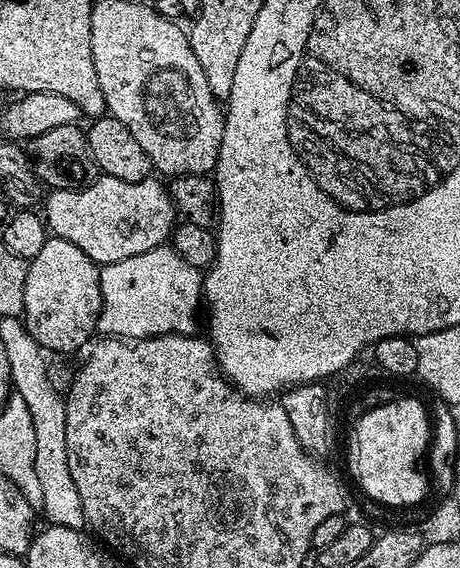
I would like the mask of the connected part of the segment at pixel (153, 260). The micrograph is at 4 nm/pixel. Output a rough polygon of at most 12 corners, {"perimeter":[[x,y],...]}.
{"perimeter":[[169,244],[98,270],[104,329],[193,334],[203,274]]}

